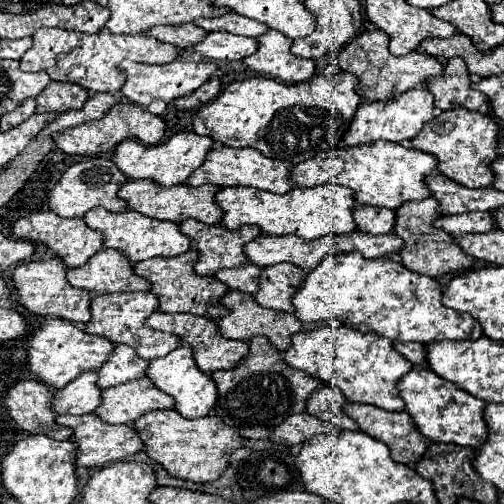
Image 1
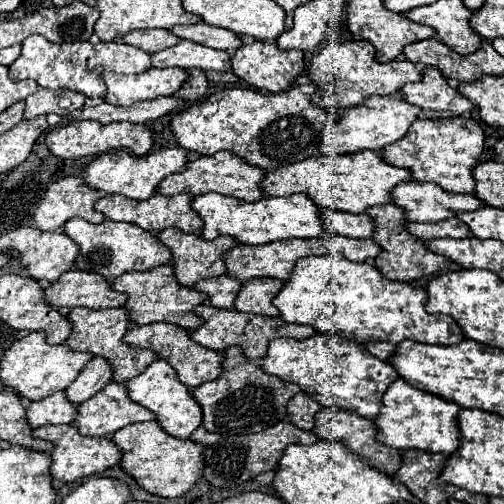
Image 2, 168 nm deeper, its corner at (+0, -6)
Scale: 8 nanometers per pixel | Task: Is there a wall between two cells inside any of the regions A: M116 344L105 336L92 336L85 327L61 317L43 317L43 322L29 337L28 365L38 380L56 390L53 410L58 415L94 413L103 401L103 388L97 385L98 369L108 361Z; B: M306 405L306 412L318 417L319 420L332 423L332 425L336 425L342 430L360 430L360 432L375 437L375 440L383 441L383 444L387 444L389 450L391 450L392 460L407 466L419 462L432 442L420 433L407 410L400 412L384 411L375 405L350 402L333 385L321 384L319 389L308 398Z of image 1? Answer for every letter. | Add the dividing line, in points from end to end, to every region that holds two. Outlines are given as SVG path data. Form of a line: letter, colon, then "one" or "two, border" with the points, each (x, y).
A: two, border (97, 370), (91, 369), (82, 372), (56, 390)
B: two, border (349, 401), (343, 407), (343, 411), (355, 421), (360, 429)

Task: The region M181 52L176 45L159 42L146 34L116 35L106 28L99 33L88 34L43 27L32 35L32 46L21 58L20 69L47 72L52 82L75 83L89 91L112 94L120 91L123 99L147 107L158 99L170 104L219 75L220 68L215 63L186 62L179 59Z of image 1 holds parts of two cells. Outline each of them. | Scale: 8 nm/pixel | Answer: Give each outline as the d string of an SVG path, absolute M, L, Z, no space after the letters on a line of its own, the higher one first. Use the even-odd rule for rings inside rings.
M43 27L32 35L32 46L21 58L20 69L25 72L47 72L52 82L75 83L89 91L115 94L124 85L125 73L119 68L123 60L163 65L178 60L181 52L176 45L159 42L146 34L116 35L106 28L99 33L88 34Z
M180 59L163 65L149 65L123 60L119 68L125 73L124 85L120 88L123 99L143 107L151 105L153 101L158 101L158 99L170 104L175 99L196 91L200 85L206 84L206 81L209 81L211 77L220 73L220 68L213 62L199 61L199 63L195 63Z

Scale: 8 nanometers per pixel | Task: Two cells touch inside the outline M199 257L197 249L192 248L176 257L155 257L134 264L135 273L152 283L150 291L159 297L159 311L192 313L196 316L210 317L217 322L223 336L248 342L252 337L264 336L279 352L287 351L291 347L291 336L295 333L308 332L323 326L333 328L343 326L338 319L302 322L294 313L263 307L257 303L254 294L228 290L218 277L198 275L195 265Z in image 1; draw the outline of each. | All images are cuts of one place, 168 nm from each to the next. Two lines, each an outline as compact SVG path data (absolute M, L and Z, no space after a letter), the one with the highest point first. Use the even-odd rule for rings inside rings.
M192 248L176 257L155 257L146 261L138 261L134 264L134 269L140 277L145 277L152 283L150 291L159 297L159 311L192 313L196 316L210 317L213 321L219 322L219 319L226 317L230 312L228 307L221 303L222 297L228 293L228 288L218 277L196 273L195 265L199 257L197 249Z
M228 290L228 293L222 297L221 303L230 310L226 317L222 317L219 319L219 322L217 322L220 333L223 334L223 336L229 339L248 342L252 337L264 336L271 341L271 344L273 344L279 352L287 351L287 349L291 347L291 336L295 335L295 333L308 332L323 326L333 328L343 326L343 323L338 321L338 319L321 320L311 323L302 322L294 313L277 311L259 305L254 294L251 293Z

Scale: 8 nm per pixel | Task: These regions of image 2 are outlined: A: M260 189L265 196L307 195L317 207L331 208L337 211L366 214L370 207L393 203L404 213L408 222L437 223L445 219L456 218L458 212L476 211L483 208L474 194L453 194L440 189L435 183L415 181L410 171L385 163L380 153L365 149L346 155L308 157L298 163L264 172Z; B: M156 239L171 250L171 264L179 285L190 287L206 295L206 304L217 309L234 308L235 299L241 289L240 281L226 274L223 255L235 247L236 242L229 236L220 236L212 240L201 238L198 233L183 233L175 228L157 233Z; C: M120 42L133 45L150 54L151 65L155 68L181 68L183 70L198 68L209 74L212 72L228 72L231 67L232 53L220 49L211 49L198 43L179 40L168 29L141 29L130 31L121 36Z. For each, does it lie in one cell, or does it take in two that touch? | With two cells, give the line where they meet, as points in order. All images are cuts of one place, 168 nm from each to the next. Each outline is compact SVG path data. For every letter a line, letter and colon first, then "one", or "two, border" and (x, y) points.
A: two, border (411, 177), (409, 180), (400, 182), (391, 191), (392, 201)
B: two, border (225, 274), (199, 279), (191, 287)
C: two, border (179, 42), (164, 48), (150, 54)

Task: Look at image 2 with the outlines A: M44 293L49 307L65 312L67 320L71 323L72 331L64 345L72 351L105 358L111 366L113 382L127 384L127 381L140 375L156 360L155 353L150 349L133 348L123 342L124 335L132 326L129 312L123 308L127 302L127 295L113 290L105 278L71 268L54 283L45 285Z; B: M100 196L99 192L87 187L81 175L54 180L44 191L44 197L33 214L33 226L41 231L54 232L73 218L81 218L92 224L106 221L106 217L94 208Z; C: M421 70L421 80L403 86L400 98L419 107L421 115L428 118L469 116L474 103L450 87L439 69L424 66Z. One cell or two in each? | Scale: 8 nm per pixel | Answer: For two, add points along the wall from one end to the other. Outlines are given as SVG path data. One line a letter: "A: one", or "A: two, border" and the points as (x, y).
A: two, border (122, 308), (92, 309), (85, 306), (74, 306), (64, 311)
B: one
C: one

